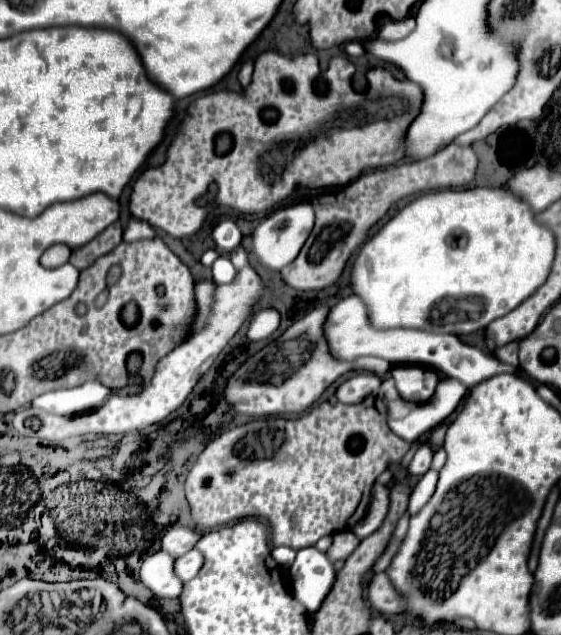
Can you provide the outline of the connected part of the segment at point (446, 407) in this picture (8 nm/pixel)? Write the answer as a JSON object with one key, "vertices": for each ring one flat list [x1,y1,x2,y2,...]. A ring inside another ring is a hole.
{"vertices":[[455,377,441,379,429,401,413,405,405,417,389,417,391,431,409,443,416,441,435,425,441,425,455,411,465,391,467,387,461,381,455,381]]}

